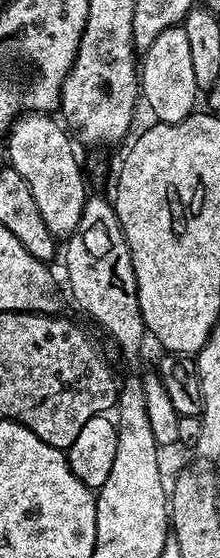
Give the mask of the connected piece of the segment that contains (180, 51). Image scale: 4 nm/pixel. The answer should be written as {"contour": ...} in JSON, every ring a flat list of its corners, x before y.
{"contour":[[184,27,163,30,163,34,159,34,159,38,144,49,139,64,139,92,144,103,146,100,150,110,157,115,154,117,162,124,174,124,193,115,193,103,197,100,199,89,195,82,195,69,191,67,191,49]]}

